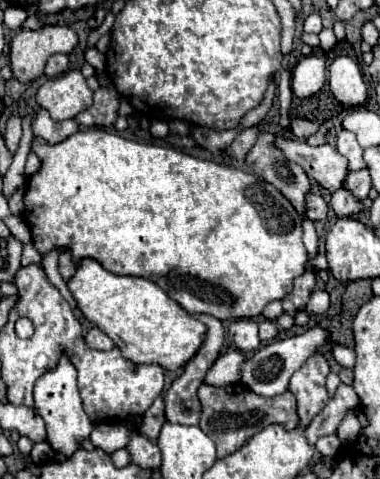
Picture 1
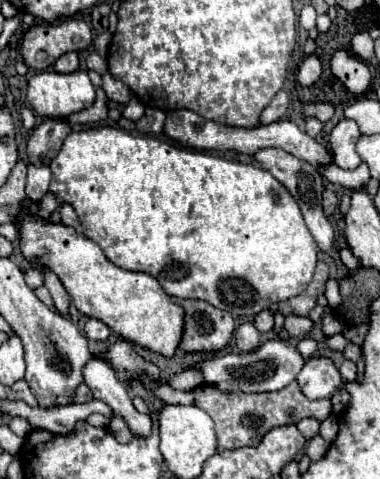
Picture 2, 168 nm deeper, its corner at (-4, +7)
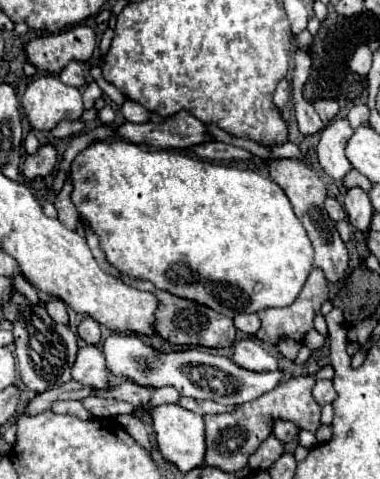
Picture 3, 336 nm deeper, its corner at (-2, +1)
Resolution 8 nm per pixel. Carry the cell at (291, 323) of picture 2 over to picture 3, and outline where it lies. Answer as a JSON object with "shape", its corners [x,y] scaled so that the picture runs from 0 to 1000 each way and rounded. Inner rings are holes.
{"shape":[[[821,689],[821,693],[811,693],[811,697],[805,697],[805,706],[800,706],[800,714],[795,714],[795,718],[800,718],[800,722],[811,722],[816,731],[837,731],[837,727],[847,727],[847,722],[853,722],[853,710],[858,710],[858,706],[853,706],[847,697],[837,697],[832,689]]]}

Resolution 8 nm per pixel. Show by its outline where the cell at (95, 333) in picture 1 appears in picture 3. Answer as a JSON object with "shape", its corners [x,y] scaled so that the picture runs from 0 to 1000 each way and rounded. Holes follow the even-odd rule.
{"shape":[[[221,664],[205,681],[205,701],[226,718],[263,718],[263,676],[247,664]]]}

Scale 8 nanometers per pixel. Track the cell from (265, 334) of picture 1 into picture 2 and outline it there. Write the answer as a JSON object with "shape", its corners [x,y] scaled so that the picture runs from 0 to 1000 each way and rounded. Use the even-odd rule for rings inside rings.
{"shape":[[[689,647],[674,668],[668,668],[668,681],[684,689],[684,693],[711,693],[721,685],[721,660],[705,651],[705,647]]]}

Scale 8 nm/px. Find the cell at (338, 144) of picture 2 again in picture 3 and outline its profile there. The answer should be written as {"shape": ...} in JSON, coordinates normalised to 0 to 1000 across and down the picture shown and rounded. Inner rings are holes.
{"shape":[[[911,246],[874,251],[842,280],[842,347],[847,355],[874,367],[879,376],[900,376],[921,355],[926,342],[916,338],[905,309],[921,292],[932,271],[921,267],[921,255]]]}

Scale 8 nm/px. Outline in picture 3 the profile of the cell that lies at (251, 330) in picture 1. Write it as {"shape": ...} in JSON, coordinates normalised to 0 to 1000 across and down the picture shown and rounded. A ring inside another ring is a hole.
{"shape":[[[647,706],[632,710],[616,722],[616,743],[611,752],[642,768],[642,772],[663,772],[663,777],[711,777],[732,768],[732,752],[721,743],[711,743],[679,710],[668,706]]]}

